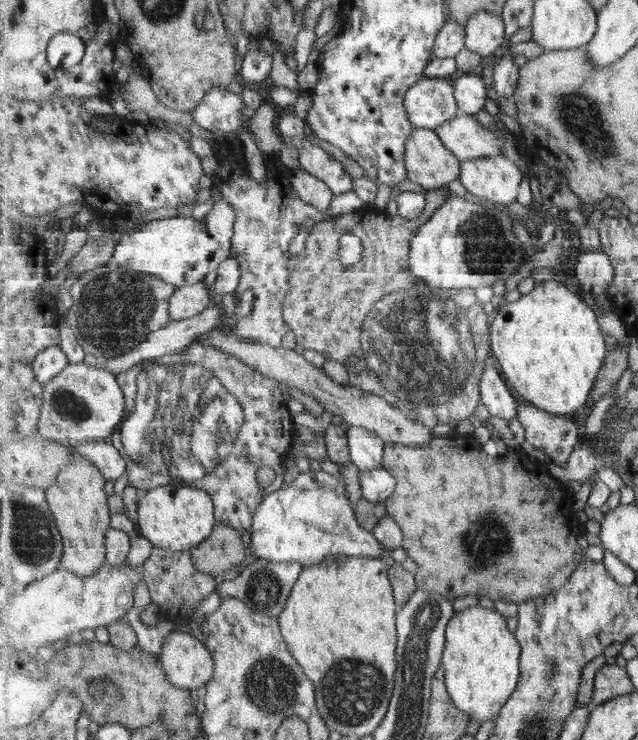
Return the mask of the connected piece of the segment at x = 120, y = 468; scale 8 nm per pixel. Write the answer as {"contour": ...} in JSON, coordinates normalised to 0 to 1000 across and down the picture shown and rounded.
{"contour":[[[174,595],[133,596],[113,605],[113,611],[146,624],[168,649],[183,649],[199,639],[199,622]]]}

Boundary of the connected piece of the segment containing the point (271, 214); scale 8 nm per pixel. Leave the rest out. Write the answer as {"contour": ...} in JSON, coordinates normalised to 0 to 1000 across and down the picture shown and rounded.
{"contour":[[[353,116],[334,119],[301,154],[310,169],[335,182],[342,208],[332,216],[340,230],[334,250],[342,253],[346,268],[353,268],[371,286],[364,338],[378,357],[375,362],[379,372],[370,393],[375,411],[364,428],[353,431],[353,438],[365,451],[378,454],[387,462],[459,473],[467,466],[466,453],[445,430],[447,405],[458,395],[453,376],[456,324],[469,316],[469,308],[484,295],[494,301],[525,297],[531,292],[567,284],[571,273],[560,259],[550,258],[524,264],[519,280],[513,285],[500,285],[472,268],[456,249],[456,238],[462,230],[453,226],[437,227],[436,208],[422,209],[414,216],[418,235],[412,247],[403,246],[384,220],[381,186],[375,184],[375,170],[386,170],[389,181],[400,189],[392,172],[393,154],[384,146],[381,130],[359,124]]]}

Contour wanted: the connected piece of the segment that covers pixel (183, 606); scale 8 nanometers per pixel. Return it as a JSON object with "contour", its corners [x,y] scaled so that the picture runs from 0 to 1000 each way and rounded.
{"contour":[[[237,738],[237,751],[227,757],[221,766],[221,778],[230,789],[237,812],[248,818],[249,832],[260,836],[292,839],[298,830],[315,819],[321,808],[328,808],[342,797],[335,777],[318,774],[307,768],[301,755],[301,745],[273,745],[271,742]]]}

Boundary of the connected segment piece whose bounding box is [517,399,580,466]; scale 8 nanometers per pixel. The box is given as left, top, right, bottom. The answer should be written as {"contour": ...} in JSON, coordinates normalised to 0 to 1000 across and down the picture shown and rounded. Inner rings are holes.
{"contour":[[[818,539],[813,546],[810,568],[824,584],[823,593],[834,600],[835,604],[856,612],[865,626],[882,630],[892,624],[897,611],[909,595],[904,576],[901,576],[895,564],[871,562],[842,550],[842,547],[837,547],[834,543]]]}

